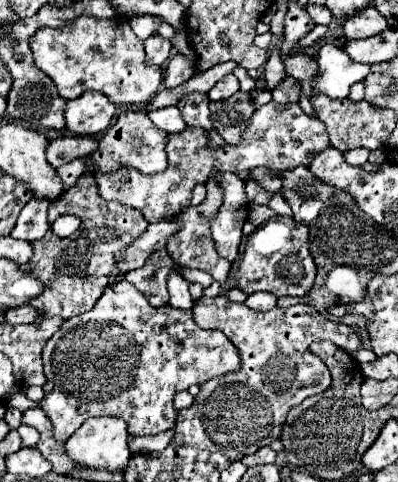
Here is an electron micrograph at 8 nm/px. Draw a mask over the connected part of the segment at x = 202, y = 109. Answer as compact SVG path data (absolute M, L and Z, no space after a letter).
M189 94L187 98L179 100L177 108L181 110L181 116L185 124L189 126L201 126L209 132L209 146L211 148L223 148L223 138L215 132L213 122L209 118L209 96L207 94Z

